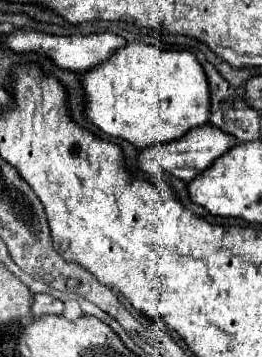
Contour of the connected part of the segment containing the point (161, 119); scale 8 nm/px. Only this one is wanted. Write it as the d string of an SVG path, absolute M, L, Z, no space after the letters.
M133 41L101 67L83 73L81 81L87 93L85 115L89 121L109 137L129 141L139 149L177 141L191 129L209 123L209 83L189 51L163 51Z

